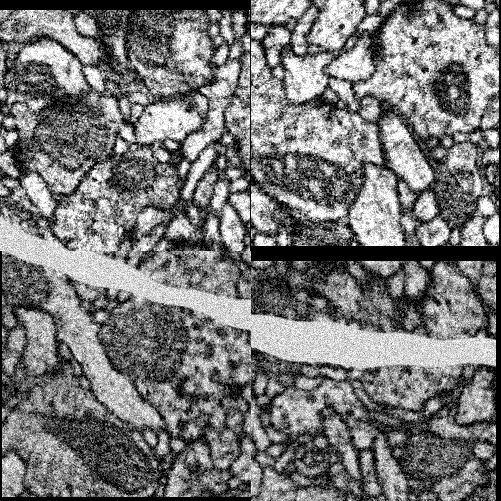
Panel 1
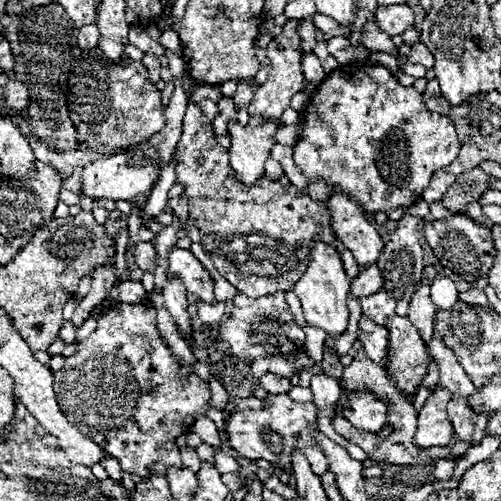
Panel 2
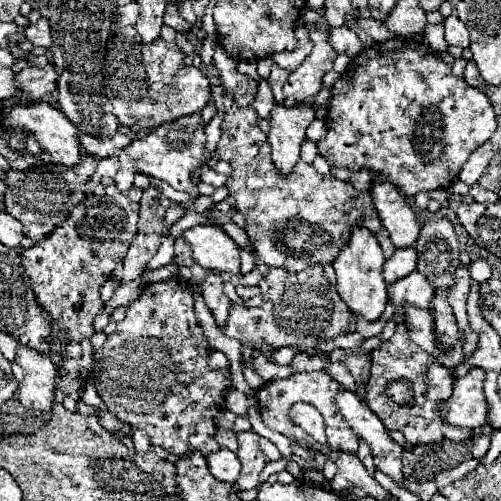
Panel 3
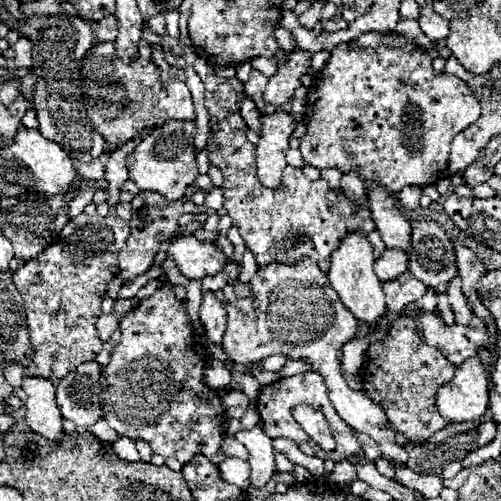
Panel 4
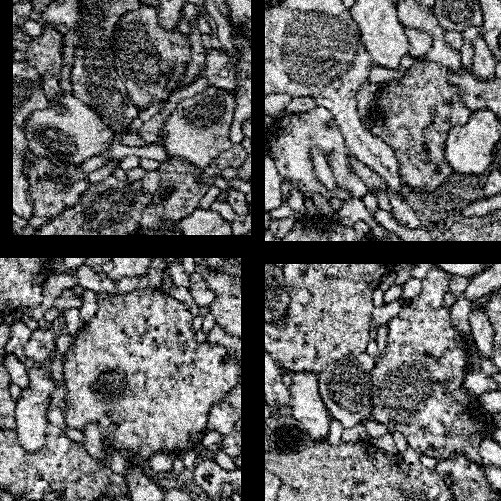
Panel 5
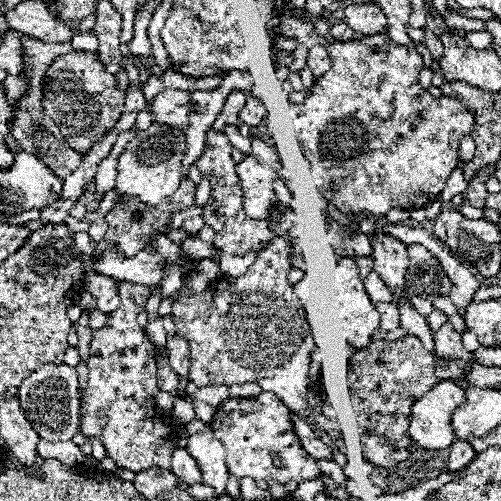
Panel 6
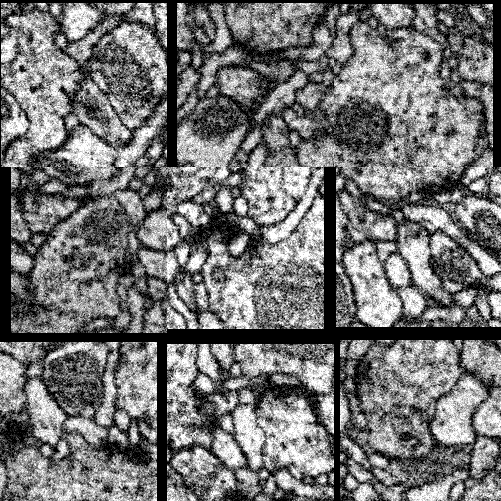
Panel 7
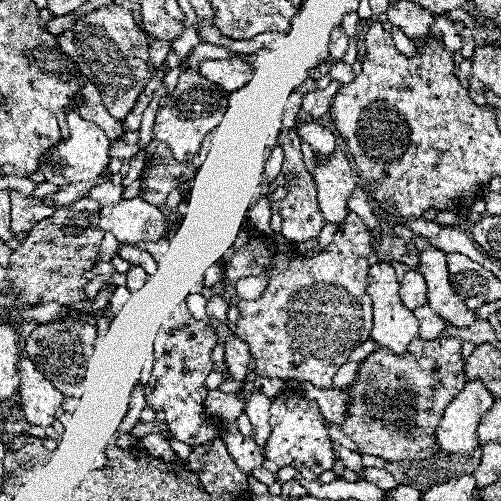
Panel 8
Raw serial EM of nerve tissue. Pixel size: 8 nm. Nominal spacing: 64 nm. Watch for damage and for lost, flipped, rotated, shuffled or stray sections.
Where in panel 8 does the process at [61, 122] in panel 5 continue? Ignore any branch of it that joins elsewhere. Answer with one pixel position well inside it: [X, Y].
[86, 155]

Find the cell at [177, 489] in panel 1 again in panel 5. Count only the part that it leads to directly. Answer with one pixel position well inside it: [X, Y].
[467, 481]

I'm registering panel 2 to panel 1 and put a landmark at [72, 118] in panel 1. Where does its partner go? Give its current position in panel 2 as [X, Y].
[11, 189]

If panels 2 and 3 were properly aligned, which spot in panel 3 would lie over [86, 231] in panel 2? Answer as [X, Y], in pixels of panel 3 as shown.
[121, 211]

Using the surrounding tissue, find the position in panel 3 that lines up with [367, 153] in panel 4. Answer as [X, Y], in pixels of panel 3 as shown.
[383, 156]

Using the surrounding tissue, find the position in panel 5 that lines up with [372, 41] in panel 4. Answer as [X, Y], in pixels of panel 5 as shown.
[136, 301]

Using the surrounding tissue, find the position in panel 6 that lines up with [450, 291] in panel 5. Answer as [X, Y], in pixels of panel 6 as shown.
[146, 304]

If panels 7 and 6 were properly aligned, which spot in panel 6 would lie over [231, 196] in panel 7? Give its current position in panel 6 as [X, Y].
[201, 225]

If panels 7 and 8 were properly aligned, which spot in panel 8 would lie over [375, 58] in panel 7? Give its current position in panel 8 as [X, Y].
[391, 60]

